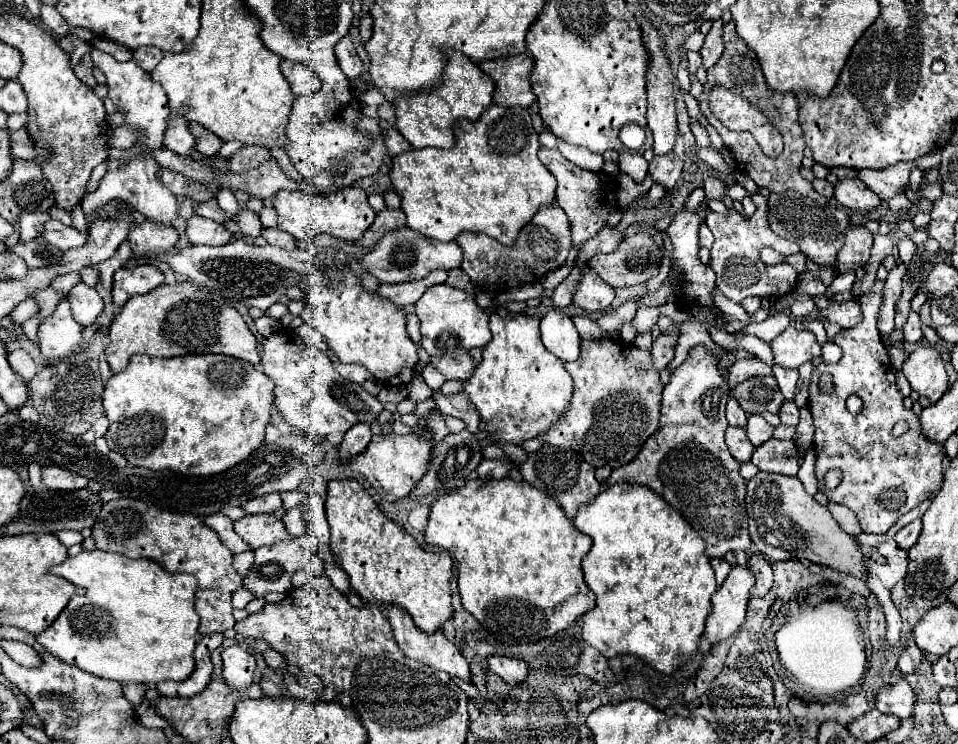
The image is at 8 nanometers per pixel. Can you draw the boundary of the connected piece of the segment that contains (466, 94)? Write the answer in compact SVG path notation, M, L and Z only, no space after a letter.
M446 50L448 52L448 64L442 74L442 84L436 86L428 94L412 94L408 98L398 98L394 102L396 106L396 128L398 132L412 144L412 148L452 148L456 144L454 136L454 124L458 120L470 120L478 122L482 112L488 110L494 100L492 94L496 90L496 84L490 76L486 76L474 62L464 58L460 52Z

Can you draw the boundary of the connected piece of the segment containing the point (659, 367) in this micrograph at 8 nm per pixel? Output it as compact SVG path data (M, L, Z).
M672 326L670 334L660 334L654 340L654 346L652 346L652 368L656 372L662 372L666 368L666 364L674 358L676 338L678 338L678 326Z

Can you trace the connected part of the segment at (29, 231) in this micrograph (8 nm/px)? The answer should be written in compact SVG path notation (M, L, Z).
M38 212L38 214L24 214L20 218L20 242L26 242L26 240L32 240L34 238L34 230L38 224L44 224L46 220L50 220L50 216L46 212Z

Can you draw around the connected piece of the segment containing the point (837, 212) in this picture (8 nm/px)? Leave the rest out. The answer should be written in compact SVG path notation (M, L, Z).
M786 190L782 194L770 194L768 222L770 222L770 228L778 236L796 242L800 246L800 250L806 256L810 256L816 264L832 266L836 260L836 254L840 252L840 248L844 244L844 234L846 234L846 228L850 226L850 216L836 204L820 206L808 196L802 196L794 190Z

